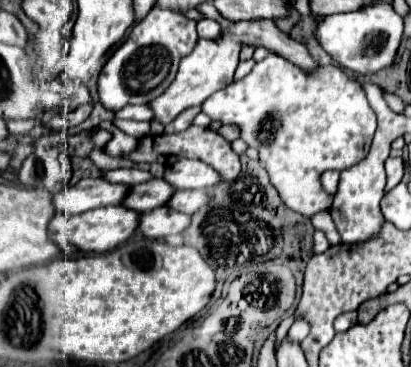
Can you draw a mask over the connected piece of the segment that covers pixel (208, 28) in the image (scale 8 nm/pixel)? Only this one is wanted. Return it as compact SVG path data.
M205 18L205 20L201 20L201 22L197 22L197 34L199 34L199 38L207 38L207 40L219 40L221 38L221 26L215 22L215 20L209 20L209 18Z

